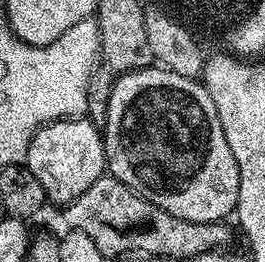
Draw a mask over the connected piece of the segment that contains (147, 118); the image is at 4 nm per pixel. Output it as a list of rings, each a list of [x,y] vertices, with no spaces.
[[[161,68],[128,71],[120,75],[107,102],[104,145],[109,177],[120,180],[139,196],[180,220],[220,222],[237,211],[240,168],[236,156],[232,156],[232,148],[228,148],[228,140],[224,140],[224,128],[220,128],[216,104],[212,104],[212,96],[208,96],[201,81],[176,76],[176,72]]]

